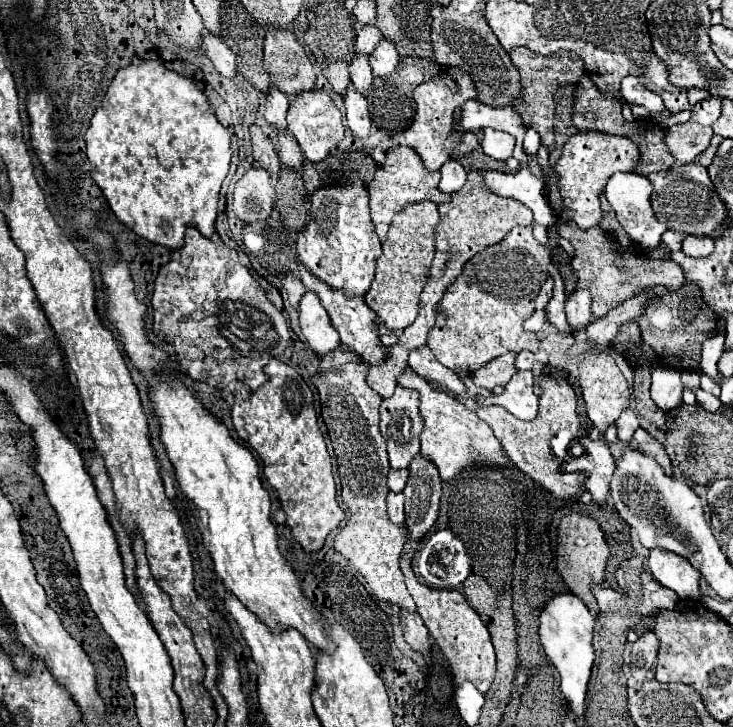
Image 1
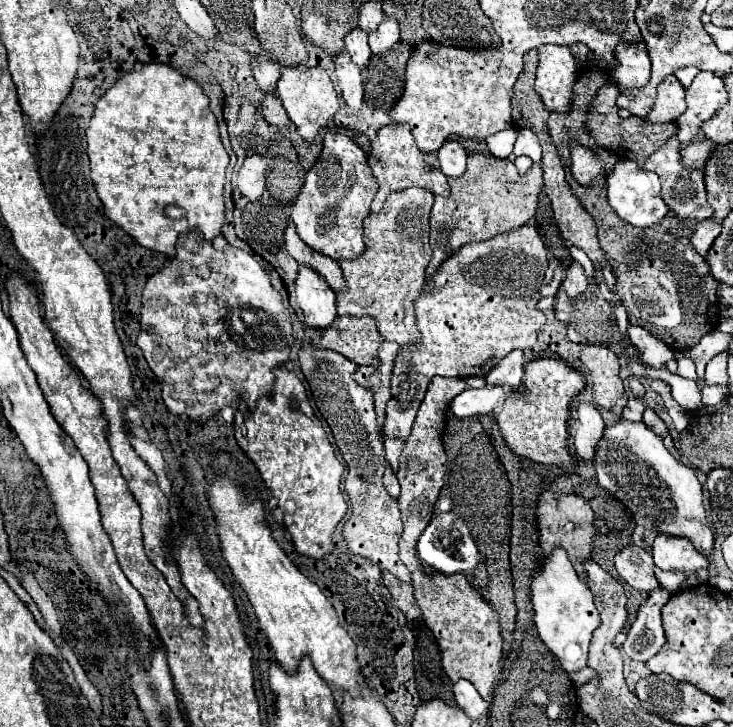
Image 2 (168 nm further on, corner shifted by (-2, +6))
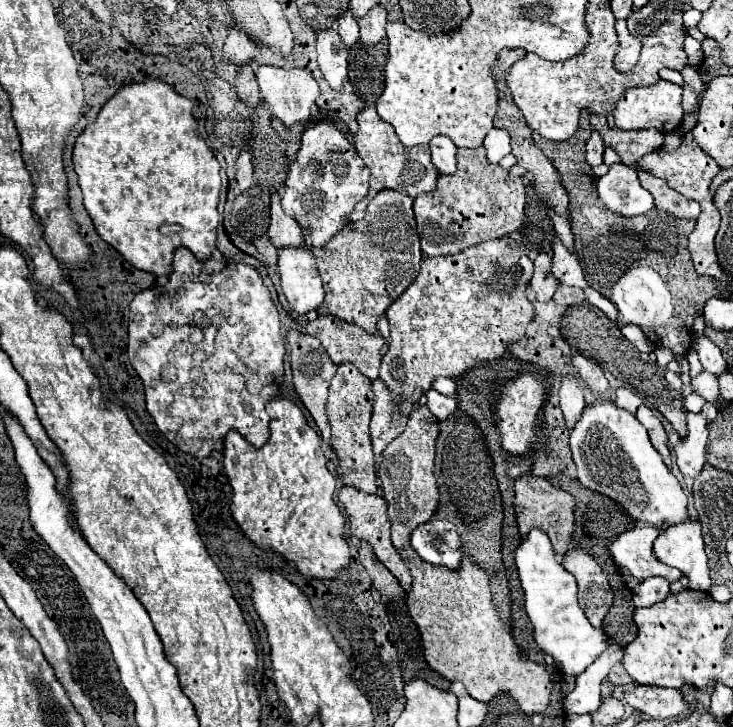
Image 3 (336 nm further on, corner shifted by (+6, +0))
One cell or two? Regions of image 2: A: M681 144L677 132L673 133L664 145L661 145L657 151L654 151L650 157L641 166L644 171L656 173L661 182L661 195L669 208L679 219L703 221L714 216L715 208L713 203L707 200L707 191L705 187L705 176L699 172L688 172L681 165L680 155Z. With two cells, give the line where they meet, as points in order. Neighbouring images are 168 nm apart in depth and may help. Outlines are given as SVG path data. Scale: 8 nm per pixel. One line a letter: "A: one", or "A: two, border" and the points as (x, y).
A: one

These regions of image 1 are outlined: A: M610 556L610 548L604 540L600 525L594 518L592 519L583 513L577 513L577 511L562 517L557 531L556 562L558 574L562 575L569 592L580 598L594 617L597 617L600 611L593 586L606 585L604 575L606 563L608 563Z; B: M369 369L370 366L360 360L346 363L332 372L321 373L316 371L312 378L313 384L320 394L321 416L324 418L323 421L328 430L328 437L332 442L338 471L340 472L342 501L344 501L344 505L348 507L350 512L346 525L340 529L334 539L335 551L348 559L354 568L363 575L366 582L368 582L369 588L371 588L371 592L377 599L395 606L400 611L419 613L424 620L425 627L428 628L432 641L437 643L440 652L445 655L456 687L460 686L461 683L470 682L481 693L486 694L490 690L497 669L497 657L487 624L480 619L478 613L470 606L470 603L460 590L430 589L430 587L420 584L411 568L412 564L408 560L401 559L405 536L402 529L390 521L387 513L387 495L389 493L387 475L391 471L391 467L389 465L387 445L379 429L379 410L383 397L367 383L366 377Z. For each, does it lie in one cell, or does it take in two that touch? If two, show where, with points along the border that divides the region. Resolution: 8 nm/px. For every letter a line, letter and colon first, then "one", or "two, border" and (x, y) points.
A: one
B: two, border (400, 558), (398, 566), (404, 577), (406, 590), (415, 602), (417, 611)

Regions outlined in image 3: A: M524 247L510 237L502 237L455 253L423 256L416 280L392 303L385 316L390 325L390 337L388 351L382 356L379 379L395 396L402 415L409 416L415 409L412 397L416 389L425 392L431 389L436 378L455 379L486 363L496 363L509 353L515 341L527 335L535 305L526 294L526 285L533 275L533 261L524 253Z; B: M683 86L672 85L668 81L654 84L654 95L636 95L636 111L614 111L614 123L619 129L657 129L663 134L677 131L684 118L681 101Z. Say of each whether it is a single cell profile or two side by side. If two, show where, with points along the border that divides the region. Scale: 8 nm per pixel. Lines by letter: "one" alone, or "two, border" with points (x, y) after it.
A: one
B: one

